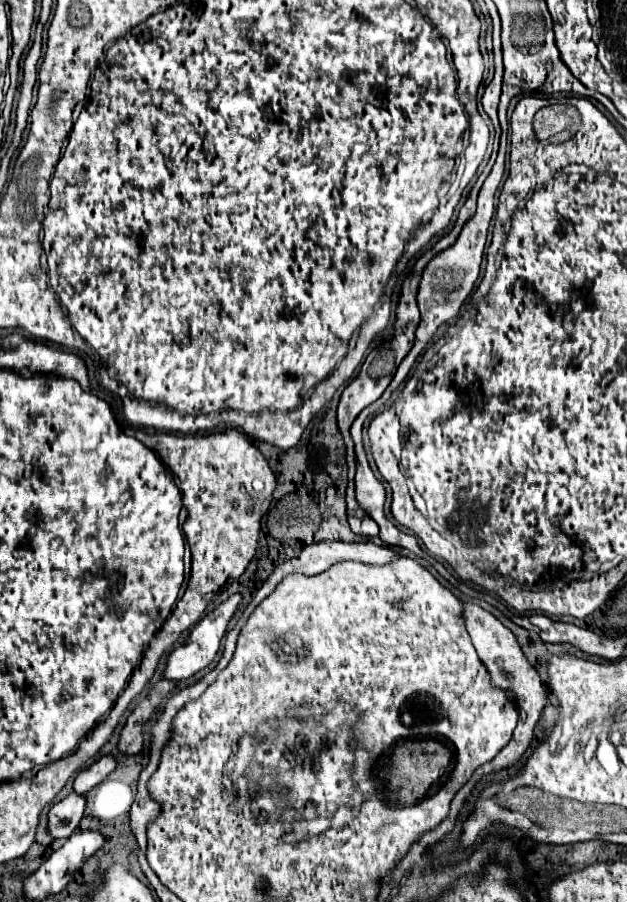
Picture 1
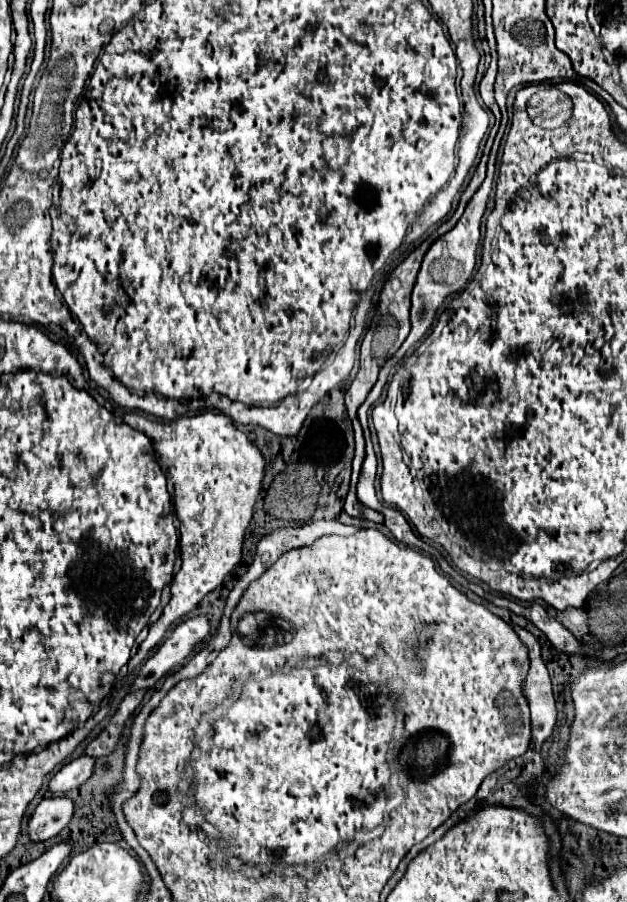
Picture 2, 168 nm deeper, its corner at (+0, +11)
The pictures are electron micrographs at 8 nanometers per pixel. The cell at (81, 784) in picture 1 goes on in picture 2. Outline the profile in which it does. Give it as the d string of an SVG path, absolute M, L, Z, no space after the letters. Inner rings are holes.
M81 755L69 761L67 765L63 765L51 777L49 789L53 791L53 795L65 795L71 789L77 789L79 785L83 785L93 775L93 767L95 767L95 759L91 755Z

